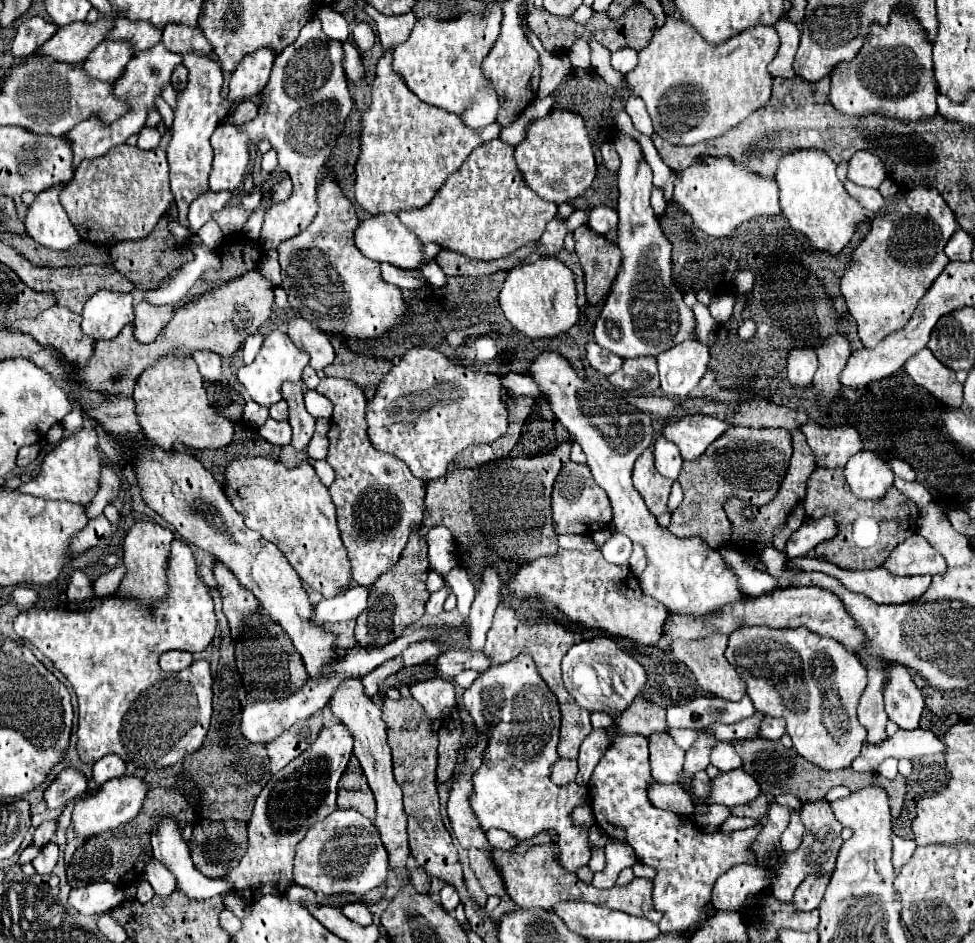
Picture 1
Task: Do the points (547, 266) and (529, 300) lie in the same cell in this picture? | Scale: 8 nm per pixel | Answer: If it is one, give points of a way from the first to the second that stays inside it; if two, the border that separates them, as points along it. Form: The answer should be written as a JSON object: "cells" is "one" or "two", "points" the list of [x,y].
{"cells":"one","points":[[538,284]]}

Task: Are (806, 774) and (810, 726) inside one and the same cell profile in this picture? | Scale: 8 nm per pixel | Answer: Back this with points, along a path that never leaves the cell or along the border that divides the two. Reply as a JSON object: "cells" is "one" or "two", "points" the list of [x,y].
{"cells":"two","points":[[793,748],[796,748],[799,756],[806,758],[808,761],[811,761],[811,764],[817,765],[826,771],[837,771],[851,766]]}

